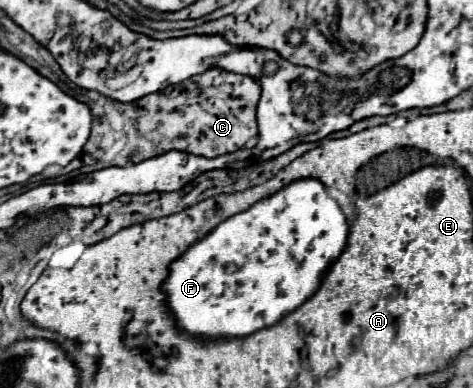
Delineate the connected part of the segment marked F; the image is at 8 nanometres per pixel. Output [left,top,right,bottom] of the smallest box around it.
[162,177,350,341]

